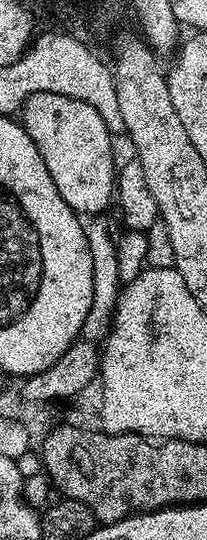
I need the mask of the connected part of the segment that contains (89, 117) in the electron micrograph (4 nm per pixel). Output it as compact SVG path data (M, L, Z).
M39 92L26 99L19 111L25 131L35 141L55 189L82 217L105 213L118 190L118 164L113 164L114 136L95 108L81 100L60 96L59 93Z

